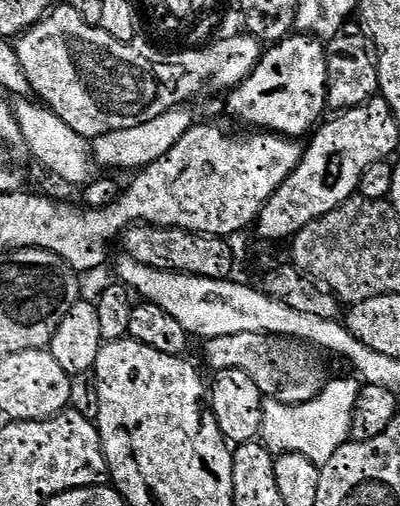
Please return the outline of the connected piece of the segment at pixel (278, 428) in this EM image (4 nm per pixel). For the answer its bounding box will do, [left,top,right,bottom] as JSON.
[260,379,359,466]

